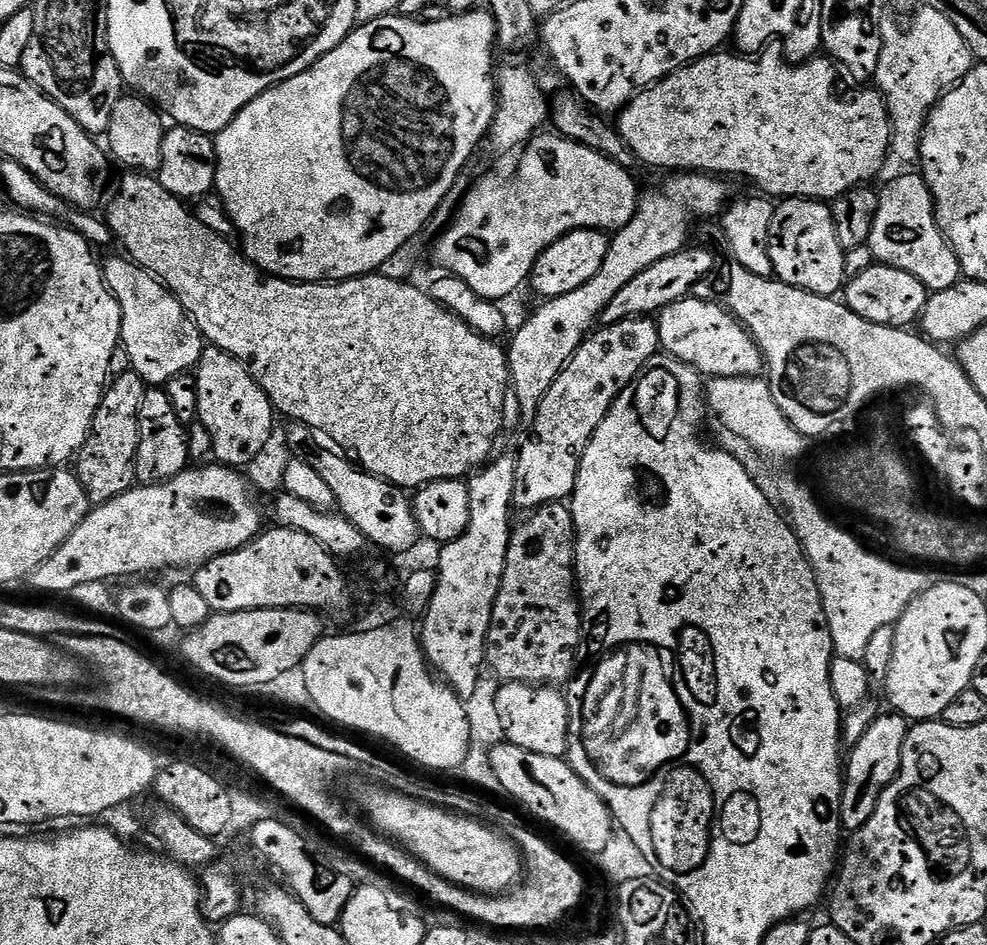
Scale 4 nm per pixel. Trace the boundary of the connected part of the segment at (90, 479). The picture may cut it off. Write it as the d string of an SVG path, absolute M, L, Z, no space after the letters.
M118 372L111 377L108 387L104 389L104 397L94 414L90 434L82 450L74 457L76 477L93 505L110 502L129 492L137 483L136 459L140 437L138 418L146 385L144 379L136 372Z

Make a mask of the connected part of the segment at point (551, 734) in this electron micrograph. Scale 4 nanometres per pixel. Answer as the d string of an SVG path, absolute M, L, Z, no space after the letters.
M504 682L496 692L496 720L504 731L503 739L522 750L530 750L530 754L543 756L568 755L568 702L563 691L552 686L537 686L534 684L514 684Z

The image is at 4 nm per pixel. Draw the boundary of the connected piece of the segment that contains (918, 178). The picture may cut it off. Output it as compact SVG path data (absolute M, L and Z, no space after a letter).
M908 170L905 176L896 176L884 189L879 189L880 205L874 218L874 226L870 230L867 245L872 248L875 259L881 264L889 264L891 268L906 270L906 274L914 274L918 282L928 287L929 293L941 292L950 286L960 283L962 273L960 263L949 246L940 223L936 220L936 203L932 200L932 191L923 175L916 170Z

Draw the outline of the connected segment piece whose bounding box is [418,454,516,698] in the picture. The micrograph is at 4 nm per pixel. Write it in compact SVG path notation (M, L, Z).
M498 456L467 481L470 522L462 535L439 549L440 568L436 572L436 589L418 632L418 644L424 649L424 659L439 673L443 683L461 698L474 695L480 684L480 667L483 669L486 664L484 647L490 630L490 618L500 593L508 537L513 529L516 456Z

